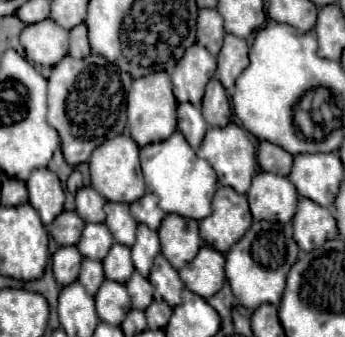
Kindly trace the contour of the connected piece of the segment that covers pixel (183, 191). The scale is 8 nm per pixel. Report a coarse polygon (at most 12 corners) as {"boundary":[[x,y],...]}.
{"boundary":[[181,131],[141,149],[165,213],[205,219],[217,175]]}

